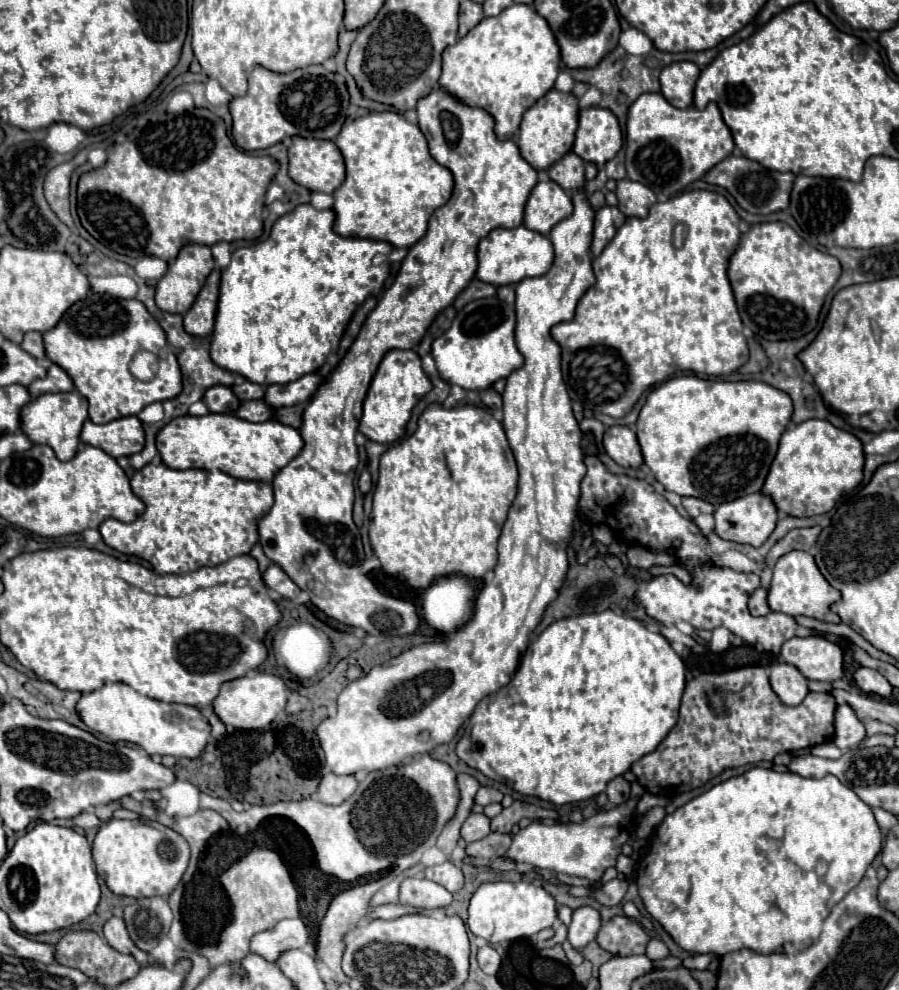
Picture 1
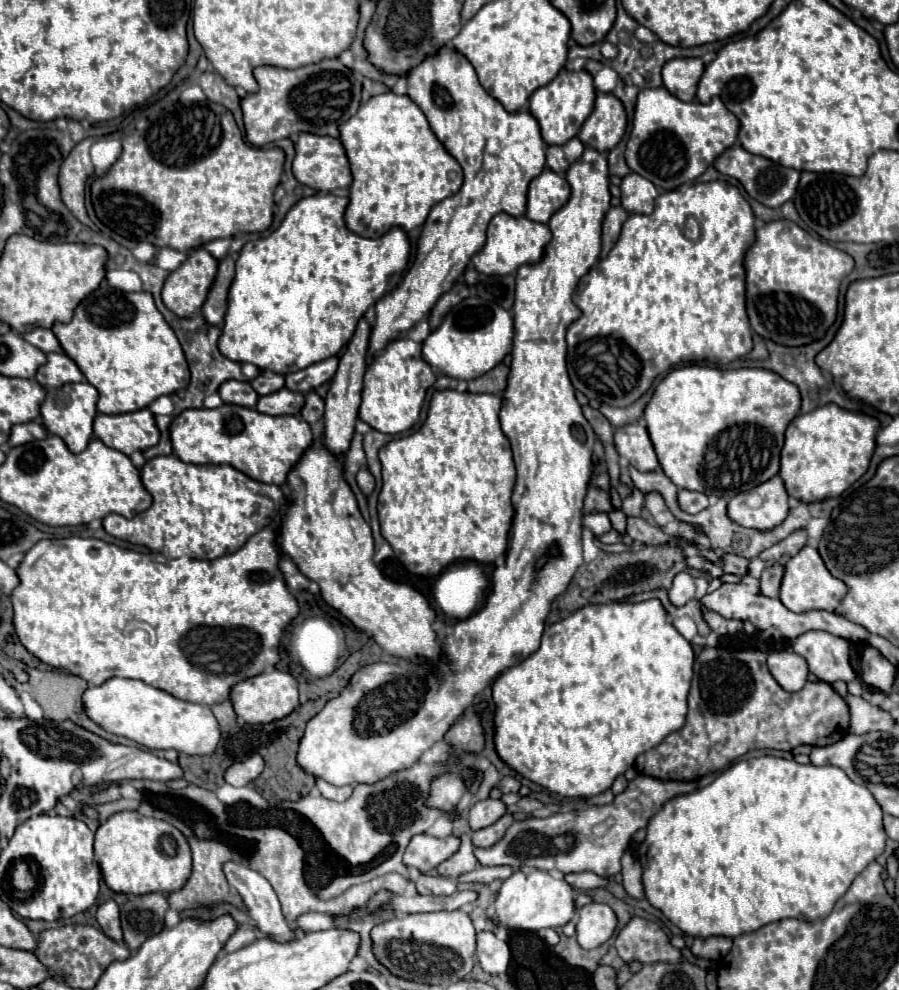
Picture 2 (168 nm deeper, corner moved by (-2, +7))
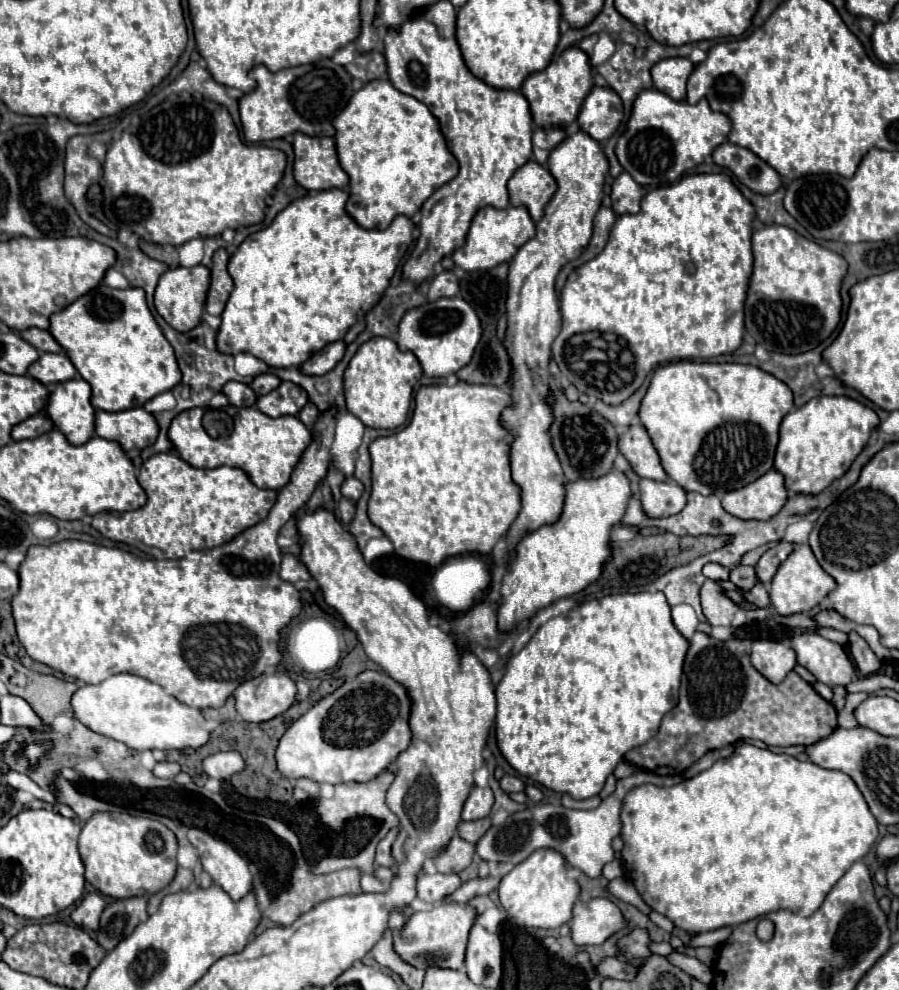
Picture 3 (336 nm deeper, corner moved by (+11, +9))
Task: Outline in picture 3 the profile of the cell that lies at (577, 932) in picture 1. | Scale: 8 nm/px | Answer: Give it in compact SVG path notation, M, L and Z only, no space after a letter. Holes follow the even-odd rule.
M592 898L590 902L576 902L572 910L572 942L576 946L602 944L608 936L624 926L618 906L608 898Z

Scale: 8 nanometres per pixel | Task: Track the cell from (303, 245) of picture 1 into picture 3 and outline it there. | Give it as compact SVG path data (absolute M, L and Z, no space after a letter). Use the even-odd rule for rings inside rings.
M338 188L292 200L268 228L250 234L238 246L228 262L234 290L216 334L218 352L232 356L246 352L272 368L300 366L326 344L342 340L348 328L380 300L412 242L414 224L406 216L398 216L386 230L364 230L346 214L346 200L348 192Z

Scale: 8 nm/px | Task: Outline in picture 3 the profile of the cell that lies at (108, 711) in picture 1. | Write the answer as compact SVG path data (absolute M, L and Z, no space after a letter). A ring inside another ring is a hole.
M114 674L100 684L80 686L72 696L72 708L74 708L74 716L92 732L110 736L110 738L126 744L128 748L134 748L140 752L142 750L154 750L154 748L164 750L164 752L166 750L200 748L210 738L210 732L204 728L206 720L198 708L190 708L186 704L180 704L174 696L166 694L158 684L144 680L140 676L134 676L134 674Z

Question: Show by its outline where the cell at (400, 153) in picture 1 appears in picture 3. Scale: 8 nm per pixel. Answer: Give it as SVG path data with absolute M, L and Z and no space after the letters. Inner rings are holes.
M372 80L360 88L346 104L346 110L334 118L334 128L338 160L344 172L350 176L350 198L346 202L346 212L366 230L384 230L400 214L412 218L434 190L458 174L458 162L446 148L438 120L422 102L402 94L388 80Z

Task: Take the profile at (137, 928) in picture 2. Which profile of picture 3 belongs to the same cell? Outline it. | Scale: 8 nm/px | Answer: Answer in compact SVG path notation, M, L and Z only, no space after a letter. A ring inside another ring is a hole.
M144 896L114 900L102 912L96 940L106 952L110 952L118 942L128 938L138 924L146 922L146 918L148 918L148 912L146 912Z

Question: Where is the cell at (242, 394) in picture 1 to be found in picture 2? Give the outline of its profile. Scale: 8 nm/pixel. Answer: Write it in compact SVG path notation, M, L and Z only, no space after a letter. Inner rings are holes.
M263 372L255 380L251 380L251 386L255 388L255 392L259 396L267 396L271 392L281 390L285 386L285 378L281 374L275 374L275 372Z

